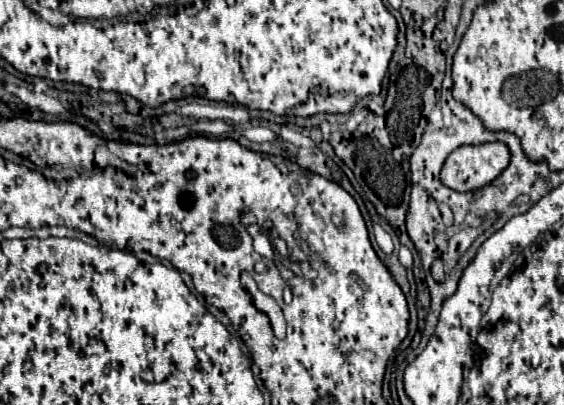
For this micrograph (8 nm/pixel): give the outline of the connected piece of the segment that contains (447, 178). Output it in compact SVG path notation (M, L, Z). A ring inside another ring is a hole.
M501 142L461 146L449 154L441 170L441 182L457 192L477 190L489 184L507 166L509 152Z

